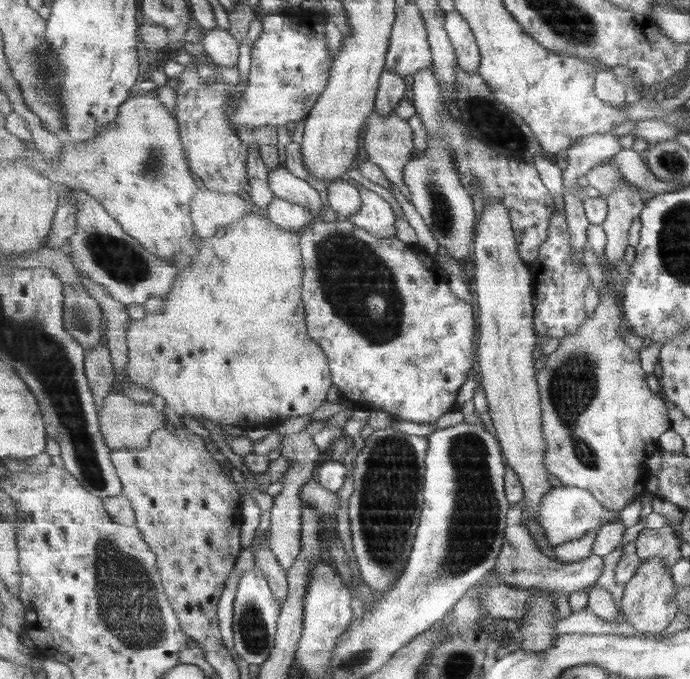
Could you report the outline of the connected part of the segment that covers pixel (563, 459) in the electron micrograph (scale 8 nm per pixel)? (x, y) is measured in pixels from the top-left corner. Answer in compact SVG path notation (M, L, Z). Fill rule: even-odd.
M604 287L600 294L599 303L591 317L588 317L584 322L584 326L573 336L568 336L568 338L561 340L558 348L540 364L537 369L537 384L540 388L541 407L544 412L543 436L545 436L545 441L548 442L548 452L546 452L548 471L556 477L559 477L562 484L589 490L589 492L597 498L597 501L601 502L601 505L603 505L605 509L621 512L626 507L629 507L629 504L639 500L641 495L643 495L643 491L646 490L645 484L647 484L647 480L649 480L651 474L647 467L647 460L649 460L649 456L653 456L655 452L660 450L661 436L664 436L665 432L672 429L672 424L665 397L655 395L648 386L649 375L645 373L642 368L640 351L631 350L631 348L625 344L625 340L623 340L623 336L619 331L624 318L624 311L622 306L620 306L620 288L605 289Z

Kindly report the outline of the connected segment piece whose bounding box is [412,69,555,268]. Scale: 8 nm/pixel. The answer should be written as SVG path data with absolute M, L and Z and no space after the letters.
M423 69L412 75L413 102L416 113L423 119L429 137L435 137L448 144L454 152L455 166L458 167L461 180L471 194L475 194L473 176L480 183L479 188L485 204L493 199L500 200L512 216L512 227L516 234L518 249L525 264L530 266L539 258L540 248L549 238L550 222L555 212L555 200L552 192L547 188L540 177L540 172L535 165L519 161L515 157L505 156L499 150L493 150L486 142L477 138L475 133L462 119L455 119L446 110L444 96L434 72Z

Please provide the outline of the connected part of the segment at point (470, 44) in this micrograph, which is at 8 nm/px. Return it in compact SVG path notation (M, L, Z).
M455 10L446 14L445 31L449 33L456 48L460 68L469 73L478 72L482 54L474 32L458 11Z

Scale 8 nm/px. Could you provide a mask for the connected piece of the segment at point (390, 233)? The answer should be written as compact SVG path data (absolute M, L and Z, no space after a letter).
M359 186L363 200L363 207L359 214L351 217L359 228L364 228L369 232L375 233L378 237L395 237L395 212L391 208L391 204L381 198L377 192L368 190L363 186Z

